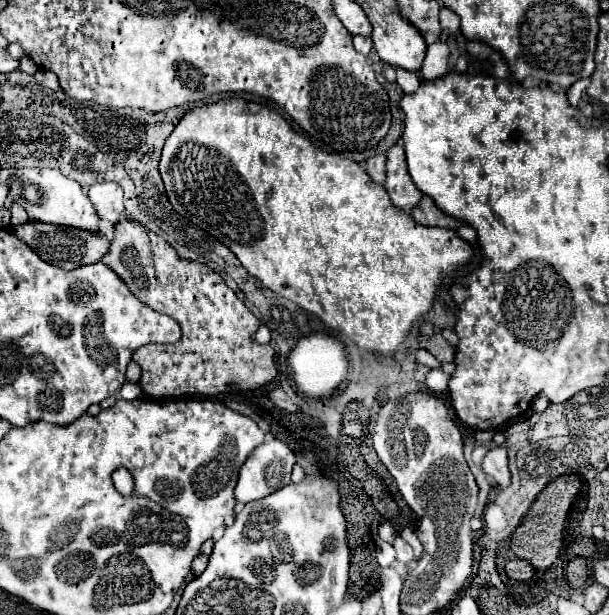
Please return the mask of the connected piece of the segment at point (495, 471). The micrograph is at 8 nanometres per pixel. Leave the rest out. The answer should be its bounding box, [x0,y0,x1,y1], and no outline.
[483,446,511,486]

